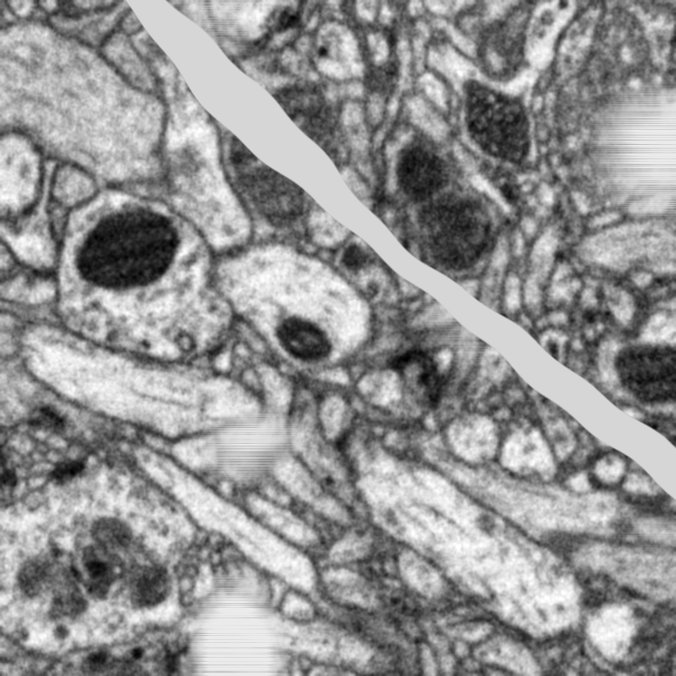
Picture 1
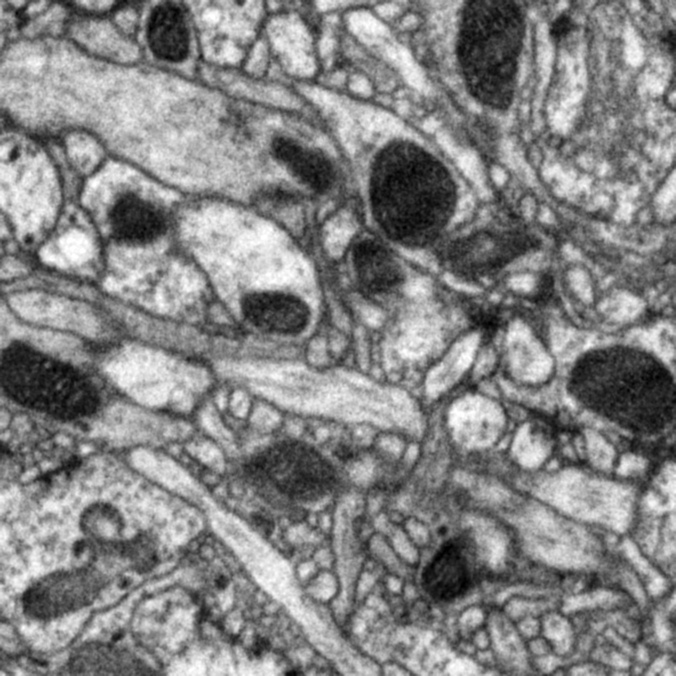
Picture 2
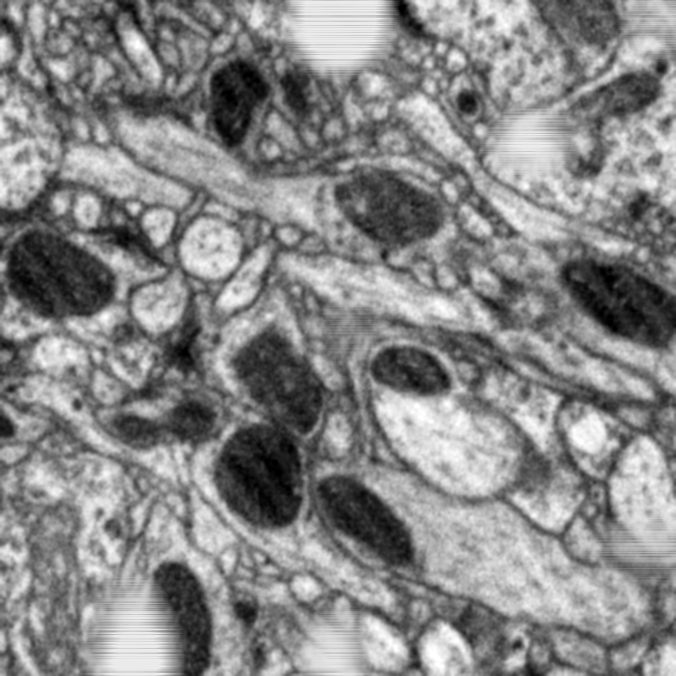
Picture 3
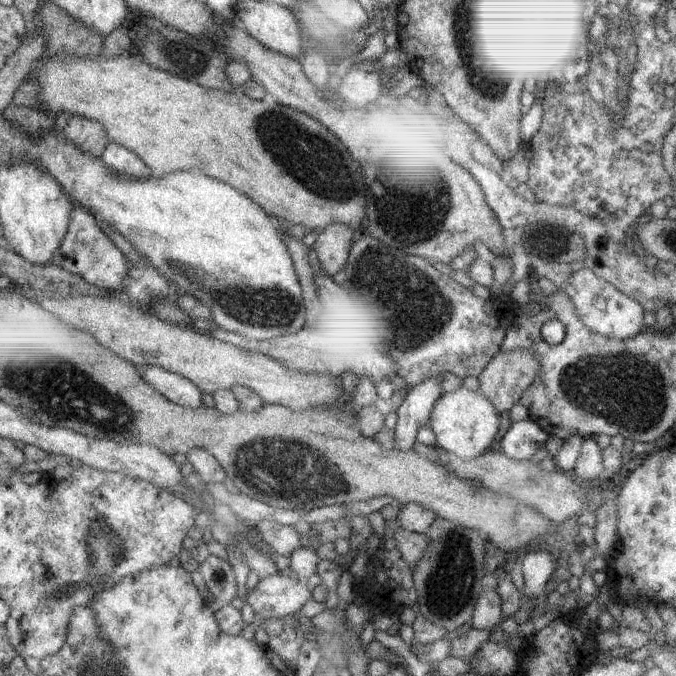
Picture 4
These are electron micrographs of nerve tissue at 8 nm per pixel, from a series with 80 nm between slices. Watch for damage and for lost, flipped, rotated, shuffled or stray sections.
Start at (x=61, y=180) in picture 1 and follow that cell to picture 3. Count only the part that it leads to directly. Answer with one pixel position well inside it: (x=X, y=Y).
(x=581, y=541)

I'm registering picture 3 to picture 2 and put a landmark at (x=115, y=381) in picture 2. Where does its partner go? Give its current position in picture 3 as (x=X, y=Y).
(x=563, y=304)

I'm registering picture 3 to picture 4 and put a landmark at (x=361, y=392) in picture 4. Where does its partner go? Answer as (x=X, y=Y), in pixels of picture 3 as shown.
(x=317, y=283)

